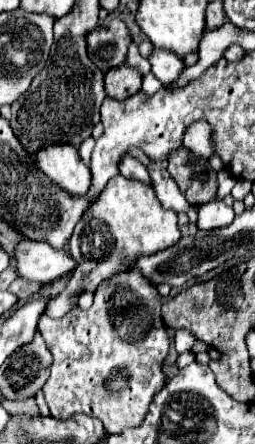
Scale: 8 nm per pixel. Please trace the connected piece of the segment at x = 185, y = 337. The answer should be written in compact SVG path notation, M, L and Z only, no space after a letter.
M185 329L175 331L175 349L177 349L177 353L183 353L183 351L191 349L193 341L195 341L195 337L189 331L185 331Z

